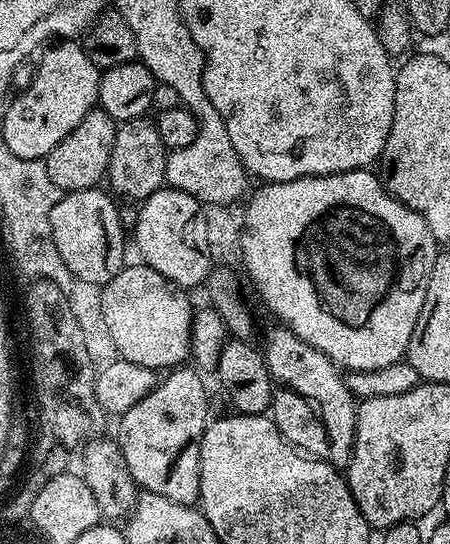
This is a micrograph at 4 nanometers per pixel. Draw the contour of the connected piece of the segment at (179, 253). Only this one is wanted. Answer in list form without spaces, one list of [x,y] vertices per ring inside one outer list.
[[[167,185],[158,188],[138,207],[138,225],[134,232],[136,247],[150,269],[162,273],[178,287],[193,289],[205,282],[214,260],[206,237],[205,208],[190,193]]]

